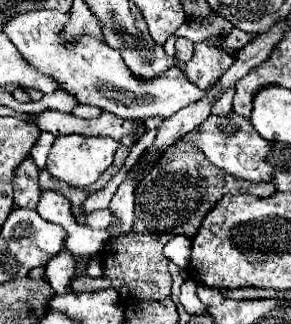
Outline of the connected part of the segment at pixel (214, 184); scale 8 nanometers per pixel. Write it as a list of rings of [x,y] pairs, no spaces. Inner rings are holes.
[[[179,140],[175,146],[171,146],[161,156],[159,166],[153,166],[145,174],[145,178],[139,182],[139,186],[135,188],[135,224],[133,224],[131,232],[127,236],[121,236],[121,238],[111,238],[105,244],[105,250],[103,250],[105,278],[101,280],[101,286],[99,286],[99,278],[81,276],[81,278],[73,280],[71,290],[75,290],[75,292],[95,292],[95,290],[103,290],[103,288],[115,288],[119,292],[121,300],[163,300],[171,294],[171,274],[167,270],[163,246],[173,236],[183,234],[187,238],[193,238],[197,234],[203,218],[207,216],[207,212],[227,194],[253,194],[253,196],[259,196],[259,198],[267,198],[273,192],[275,192],[273,184],[255,184],[255,182],[239,180],[237,176],[231,176],[231,174],[223,172],[221,168],[215,168],[203,156],[203,152],[199,152],[199,148],[195,148],[187,140]]]

